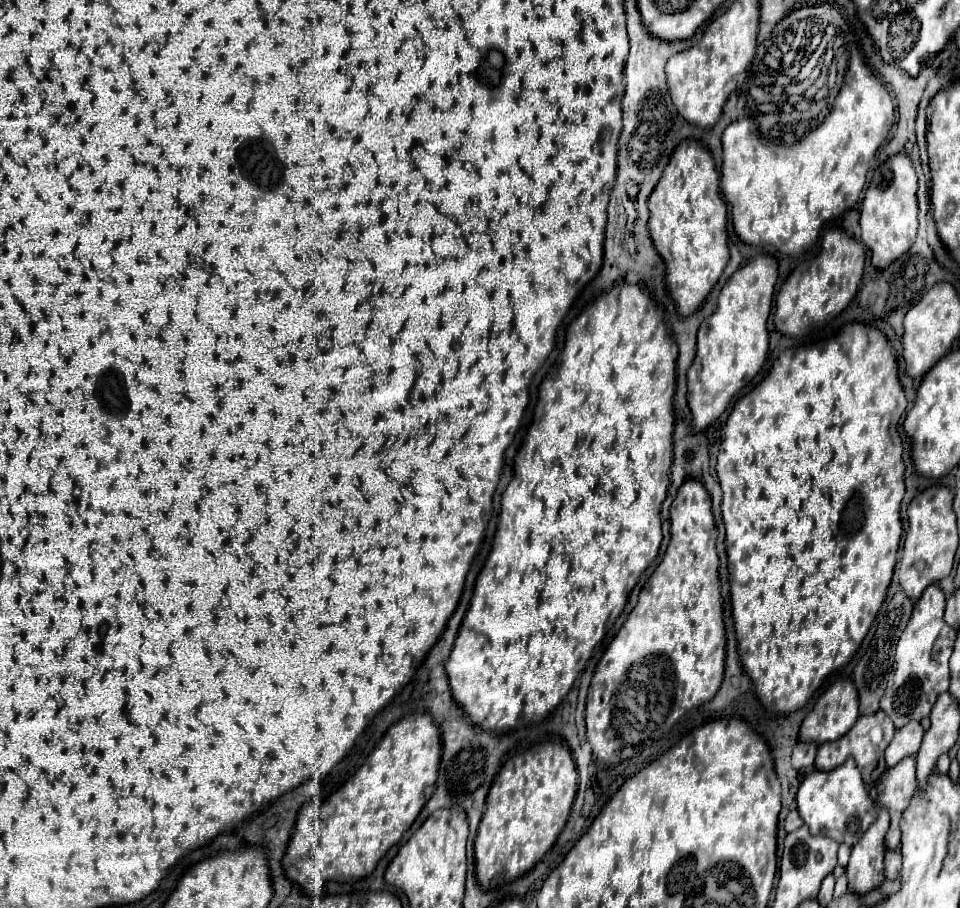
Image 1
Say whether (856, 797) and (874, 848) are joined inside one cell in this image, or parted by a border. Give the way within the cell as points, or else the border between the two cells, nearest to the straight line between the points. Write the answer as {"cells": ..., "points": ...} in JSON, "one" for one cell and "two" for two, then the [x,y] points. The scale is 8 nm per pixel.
{"cells":"two","points":[[851,849],[859,843],[860,838],[877,820],[874,799]]}

